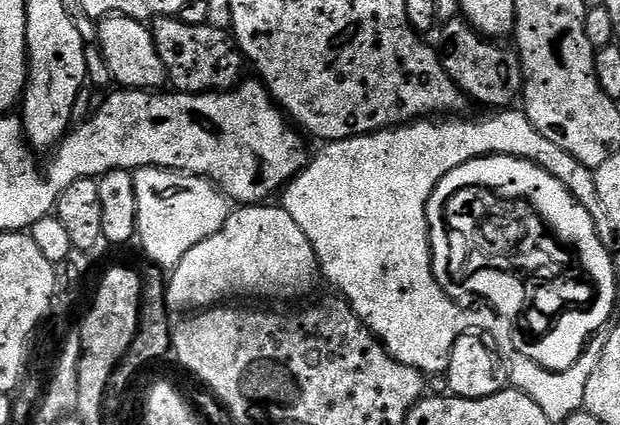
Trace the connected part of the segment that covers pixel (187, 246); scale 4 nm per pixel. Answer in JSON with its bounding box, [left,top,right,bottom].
[133,166,228,268]

